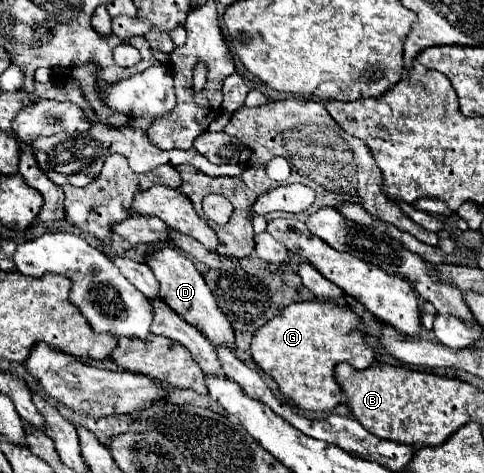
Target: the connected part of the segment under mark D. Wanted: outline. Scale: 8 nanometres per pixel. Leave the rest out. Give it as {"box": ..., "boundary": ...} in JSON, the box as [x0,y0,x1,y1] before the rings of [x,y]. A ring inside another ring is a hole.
{"box":[144,247,234,349],"boundary":[[[162,247],[154,251],[144,253],[144,263],[152,269],[152,273],[158,279],[160,285],[160,299],[174,311],[178,313],[186,323],[196,327],[202,335],[206,335],[214,345],[224,345],[228,349],[234,349],[234,331],[226,315],[220,311],[212,291],[208,289],[204,277],[200,271],[194,267],[192,259],[188,259],[184,253],[180,253],[174,247]]]}

